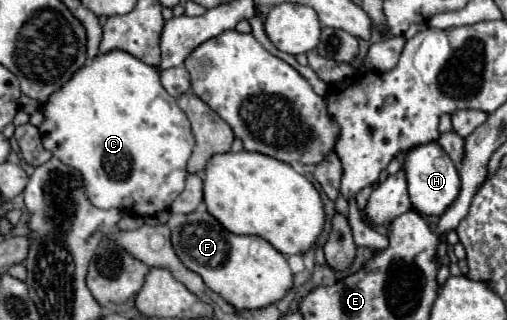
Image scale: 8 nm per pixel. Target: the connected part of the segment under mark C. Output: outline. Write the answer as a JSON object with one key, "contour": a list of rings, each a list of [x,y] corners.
{"contour":[[[112,49],[104,55],[98,53],[92,61],[80,67],[68,83],[48,97],[42,111],[44,121],[38,127],[42,147],[82,173],[88,199],[96,207],[120,207],[132,215],[154,215],[168,209],[180,191],[184,191],[184,179],[188,175],[186,161],[192,153],[194,139],[188,117],[176,105],[176,99],[164,91],[156,67],[150,67],[120,49]]]}

